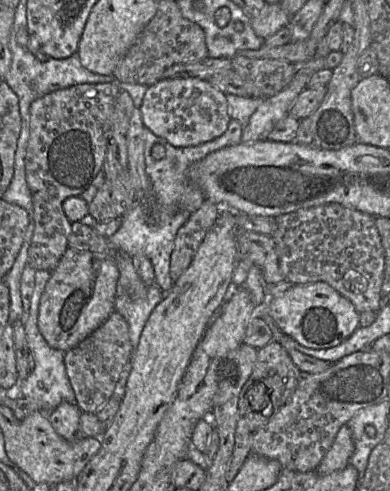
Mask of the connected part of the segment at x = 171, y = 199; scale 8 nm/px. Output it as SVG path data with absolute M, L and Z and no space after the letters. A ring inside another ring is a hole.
M225 94L229 107L231 120L226 131L219 137L191 147L174 147L164 138L156 136L150 129L144 128L143 139L145 146L146 173L151 181L155 199L159 205L159 224L149 225L145 221L143 207L135 203L121 218L120 228L108 240L116 249L125 252L131 258L144 255L152 262L156 284L164 292L168 292L173 282L170 276L170 257L174 248L175 237L180 227L189 219L190 215L200 208L205 201L201 189L192 184L186 177L186 171L195 162L203 159L208 154L241 143L243 128L248 124L251 115L263 102L262 98L240 97L234 94ZM155 144L161 144L165 149L165 156L155 159L151 150Z

